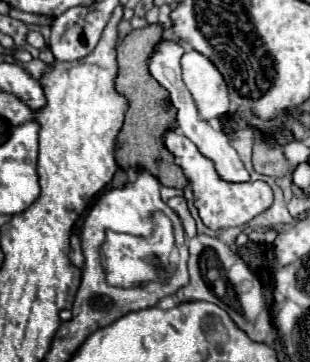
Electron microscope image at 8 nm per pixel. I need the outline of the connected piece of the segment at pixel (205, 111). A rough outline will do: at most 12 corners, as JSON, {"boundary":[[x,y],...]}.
{"boundary":[[196,50],[182,78],[204,120],[230,110],[226,80]]}

